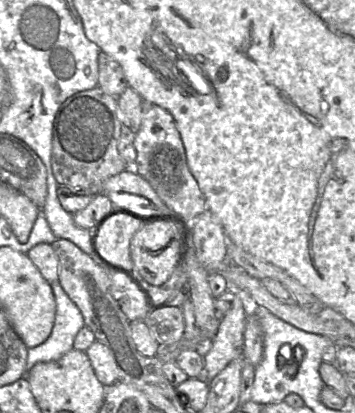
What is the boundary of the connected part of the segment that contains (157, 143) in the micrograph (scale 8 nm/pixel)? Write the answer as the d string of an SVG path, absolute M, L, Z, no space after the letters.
M142 101L141 107L142 122L134 138L136 150L134 169L151 185L172 214L179 215L190 223L206 210L206 200L188 167L185 148L174 118L167 110L151 102Z

